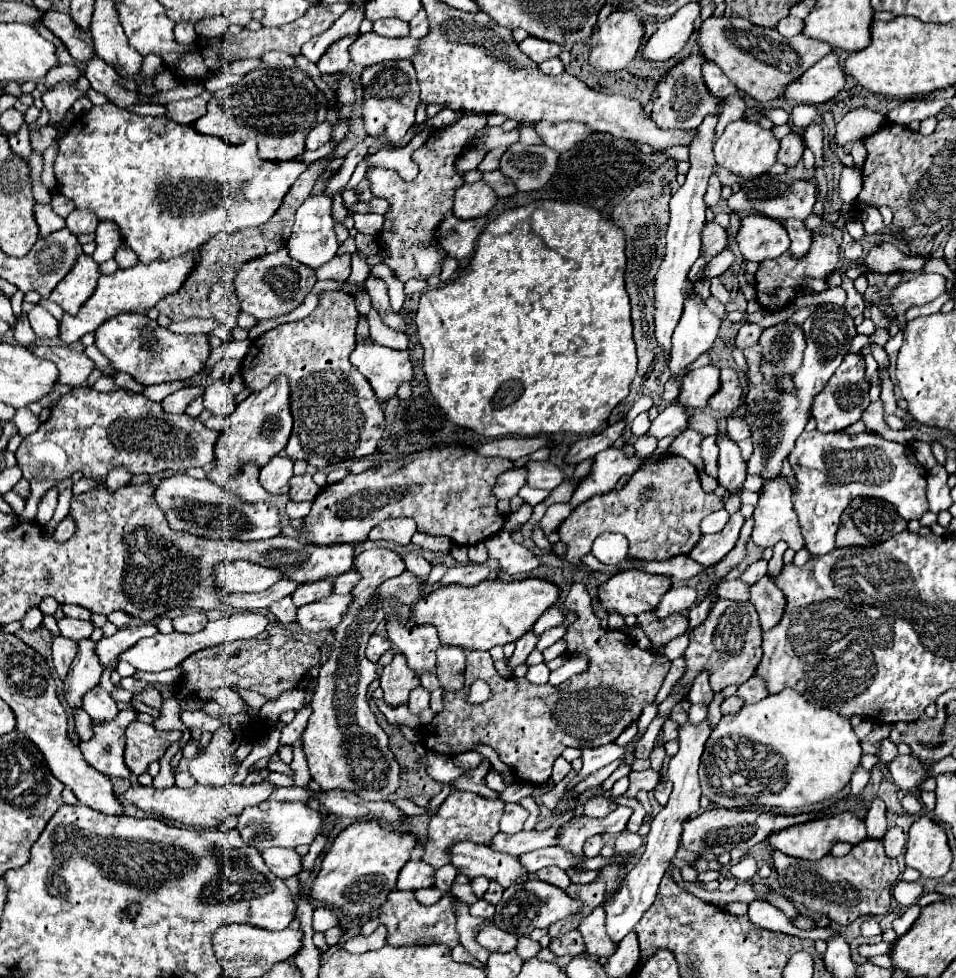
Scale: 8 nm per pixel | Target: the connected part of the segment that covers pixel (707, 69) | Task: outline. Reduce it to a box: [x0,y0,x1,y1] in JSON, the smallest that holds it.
[702,59,738,99]

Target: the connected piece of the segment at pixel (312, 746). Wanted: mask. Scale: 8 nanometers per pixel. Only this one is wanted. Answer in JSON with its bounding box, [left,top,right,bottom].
[302,549,406,801]

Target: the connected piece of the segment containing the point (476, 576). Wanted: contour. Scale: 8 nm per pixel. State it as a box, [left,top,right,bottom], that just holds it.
[440,563,496,587]

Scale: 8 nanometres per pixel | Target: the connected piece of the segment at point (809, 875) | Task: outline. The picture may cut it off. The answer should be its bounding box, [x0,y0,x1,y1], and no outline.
[772,839,900,925]

